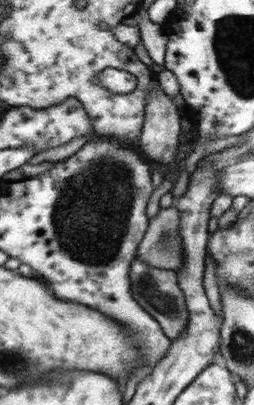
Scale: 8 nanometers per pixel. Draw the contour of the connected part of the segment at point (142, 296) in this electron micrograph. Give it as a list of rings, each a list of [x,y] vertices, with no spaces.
[[[136,256],[132,263],[130,281],[132,281],[132,291],[136,299],[150,315],[159,321],[164,332],[171,340],[180,336],[186,330],[190,319],[189,307],[185,299],[185,293],[179,289],[178,277],[175,271],[152,267],[145,260]]]

